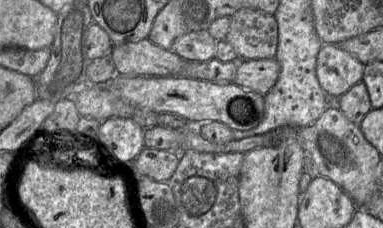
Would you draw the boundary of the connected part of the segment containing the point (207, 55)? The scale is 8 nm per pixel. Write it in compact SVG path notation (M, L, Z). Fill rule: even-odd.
M208 30L191 31L175 39L171 50L185 61L206 62L215 58L216 43Z

